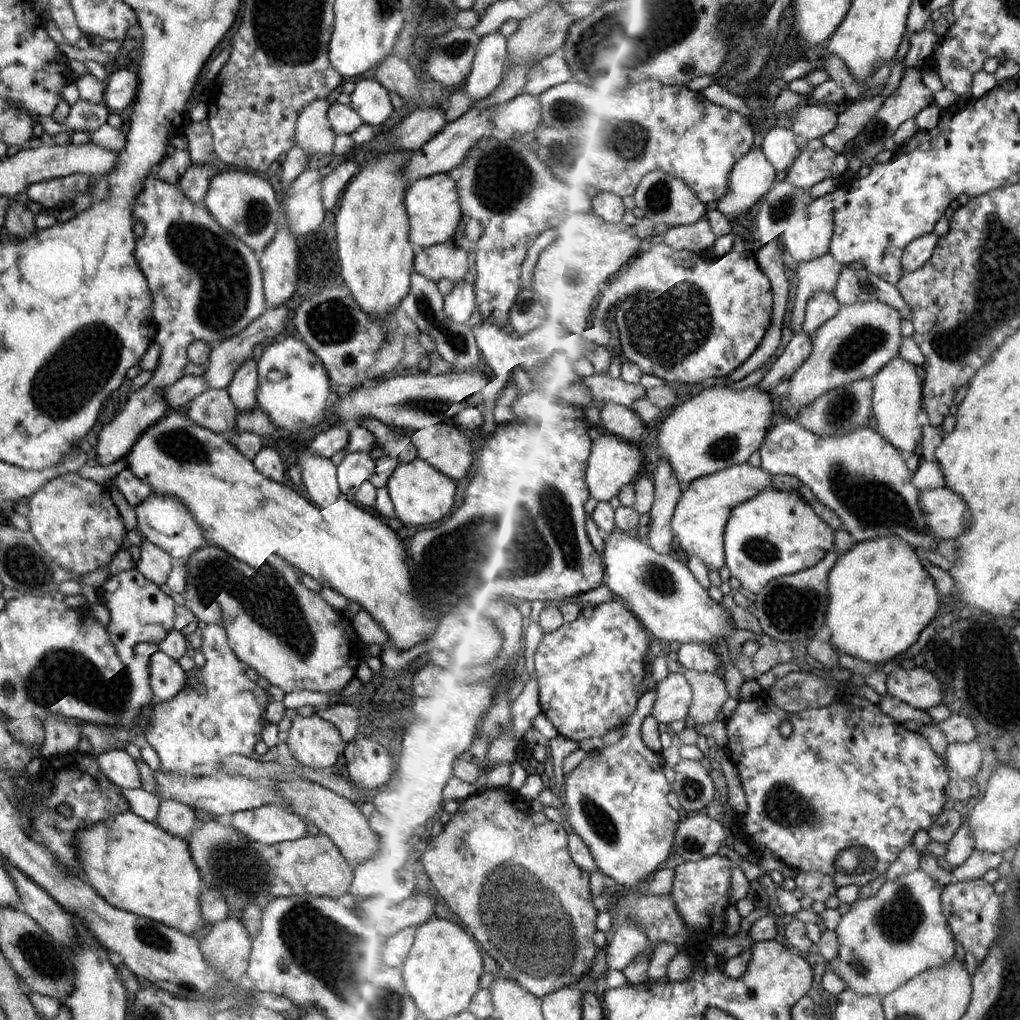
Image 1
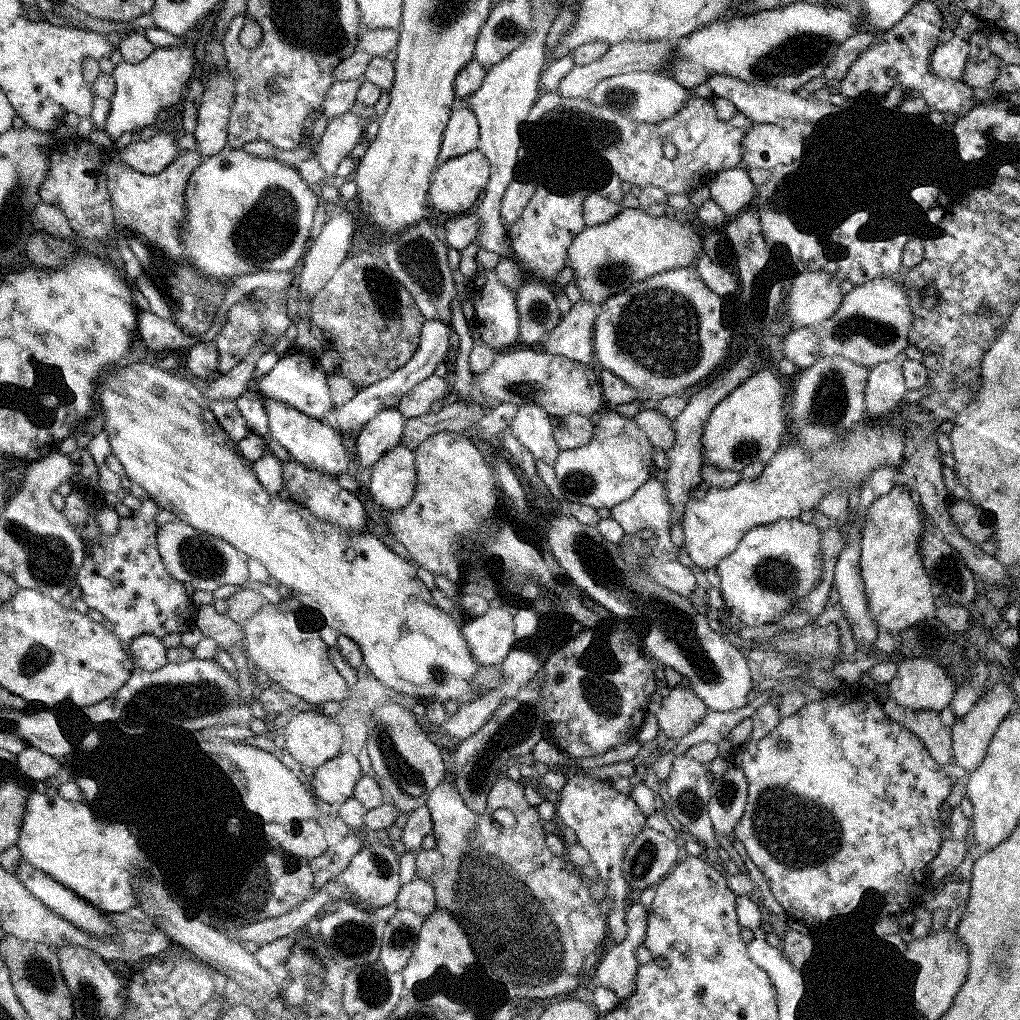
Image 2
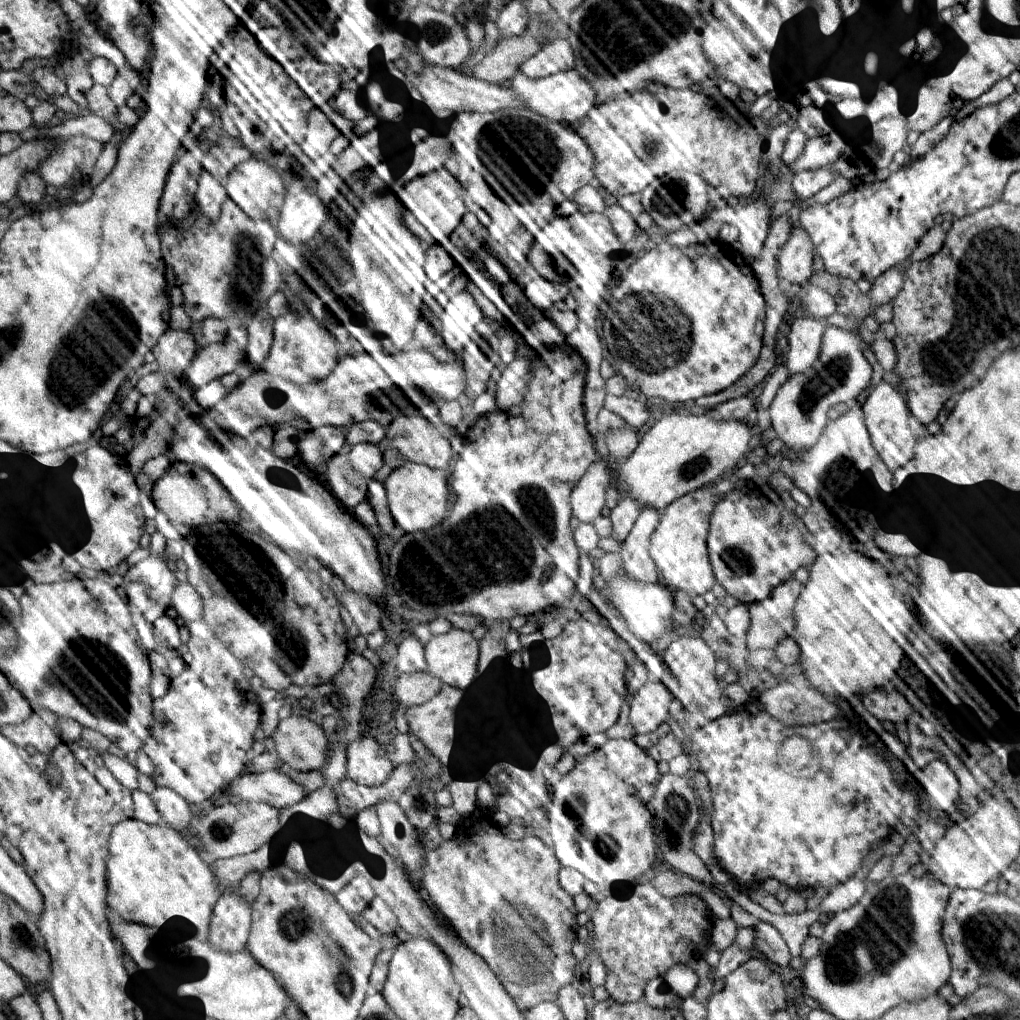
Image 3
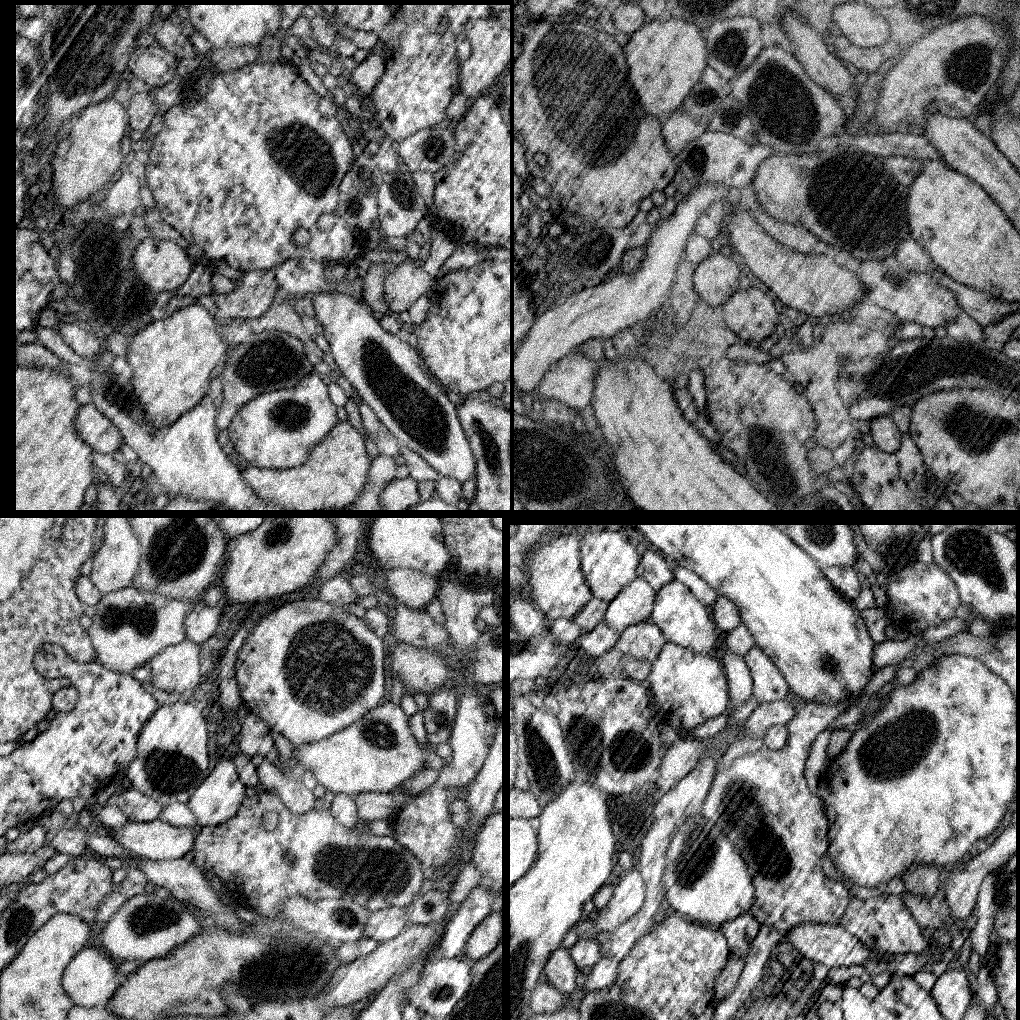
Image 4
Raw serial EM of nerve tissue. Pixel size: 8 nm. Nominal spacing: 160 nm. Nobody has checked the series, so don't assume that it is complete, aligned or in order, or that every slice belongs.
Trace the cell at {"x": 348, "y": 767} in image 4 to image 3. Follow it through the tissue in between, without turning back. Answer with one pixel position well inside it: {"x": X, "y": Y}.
{"x": 582, "y": 251}

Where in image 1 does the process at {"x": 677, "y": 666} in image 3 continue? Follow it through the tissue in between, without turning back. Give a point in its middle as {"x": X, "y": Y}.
{"x": 696, "y": 657}

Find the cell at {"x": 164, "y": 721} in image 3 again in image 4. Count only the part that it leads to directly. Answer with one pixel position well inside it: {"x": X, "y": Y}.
{"x": 817, "y": 368}

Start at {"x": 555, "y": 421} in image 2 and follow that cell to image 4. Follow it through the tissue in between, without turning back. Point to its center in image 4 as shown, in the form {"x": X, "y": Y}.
{"x": 416, "y": 589}

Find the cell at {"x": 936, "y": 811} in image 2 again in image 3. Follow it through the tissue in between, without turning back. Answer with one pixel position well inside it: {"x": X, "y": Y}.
{"x": 767, "y": 823}

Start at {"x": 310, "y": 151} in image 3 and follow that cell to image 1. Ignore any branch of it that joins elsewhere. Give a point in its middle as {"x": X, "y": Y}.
{"x": 315, "y": 133}

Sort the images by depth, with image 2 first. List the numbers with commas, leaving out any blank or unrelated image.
2, 4, 1, 3

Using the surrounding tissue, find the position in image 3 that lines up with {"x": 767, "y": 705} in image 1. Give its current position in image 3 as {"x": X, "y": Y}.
{"x": 754, "y": 719}

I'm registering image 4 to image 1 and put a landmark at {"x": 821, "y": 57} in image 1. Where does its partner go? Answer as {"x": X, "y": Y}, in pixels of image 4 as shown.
{"x": 110, "y": 911}

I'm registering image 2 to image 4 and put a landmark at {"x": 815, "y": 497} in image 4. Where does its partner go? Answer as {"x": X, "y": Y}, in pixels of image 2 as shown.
{"x": 215, "y": 573}

